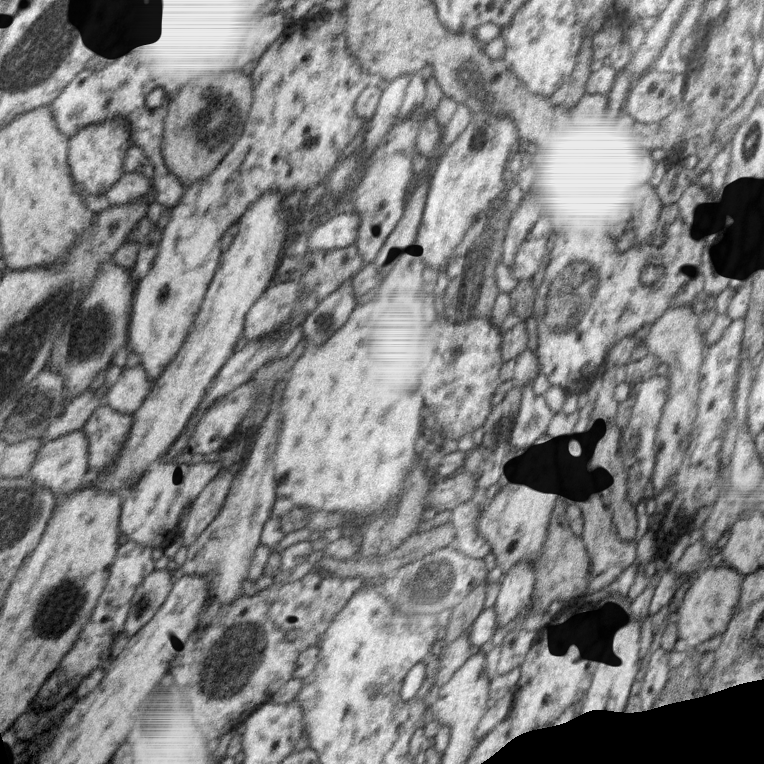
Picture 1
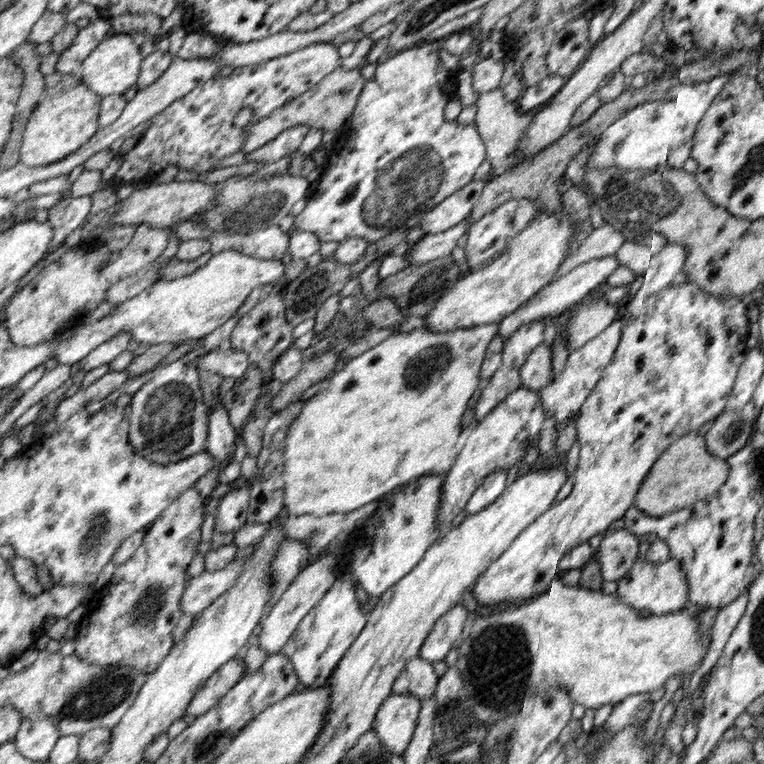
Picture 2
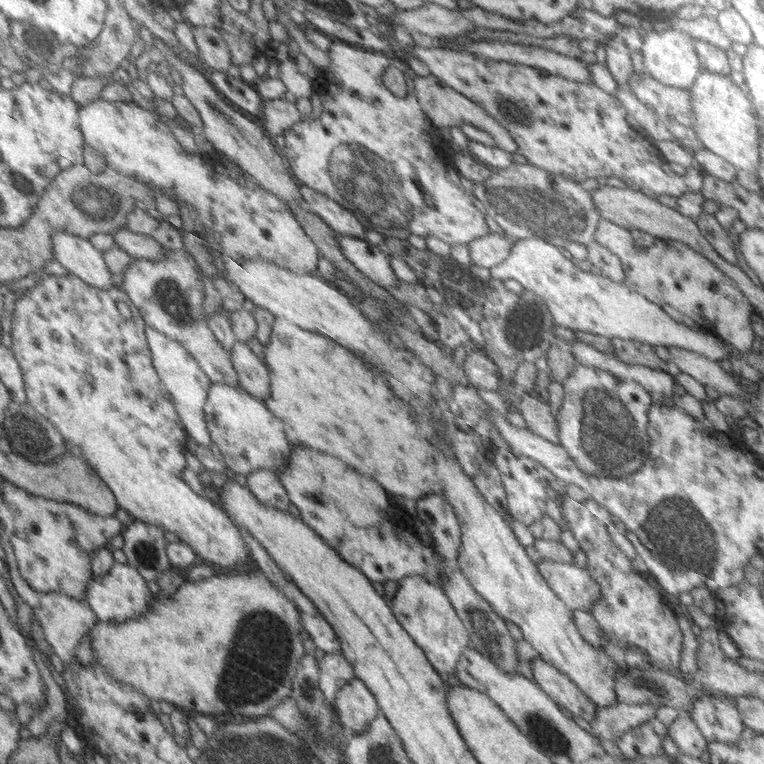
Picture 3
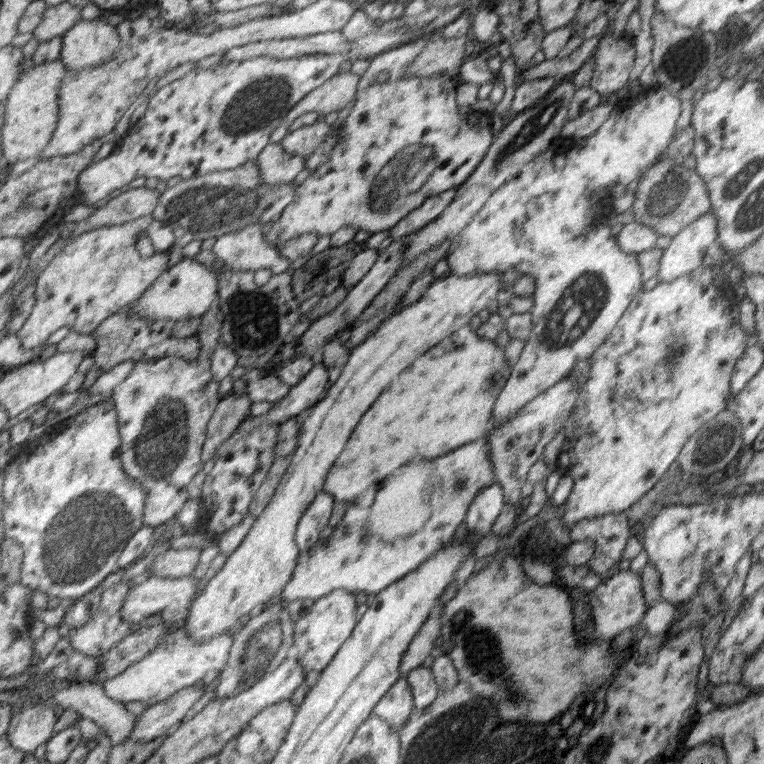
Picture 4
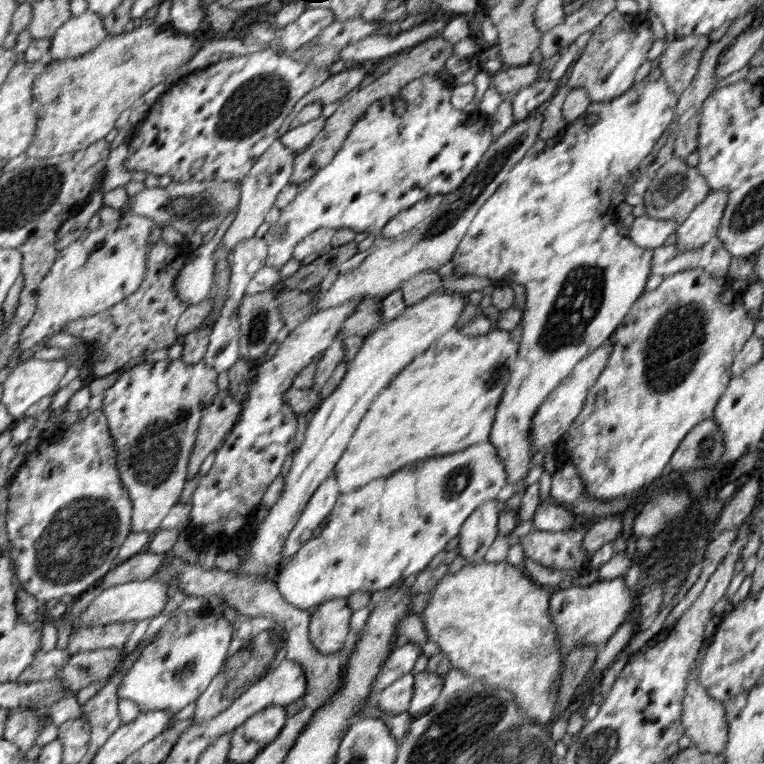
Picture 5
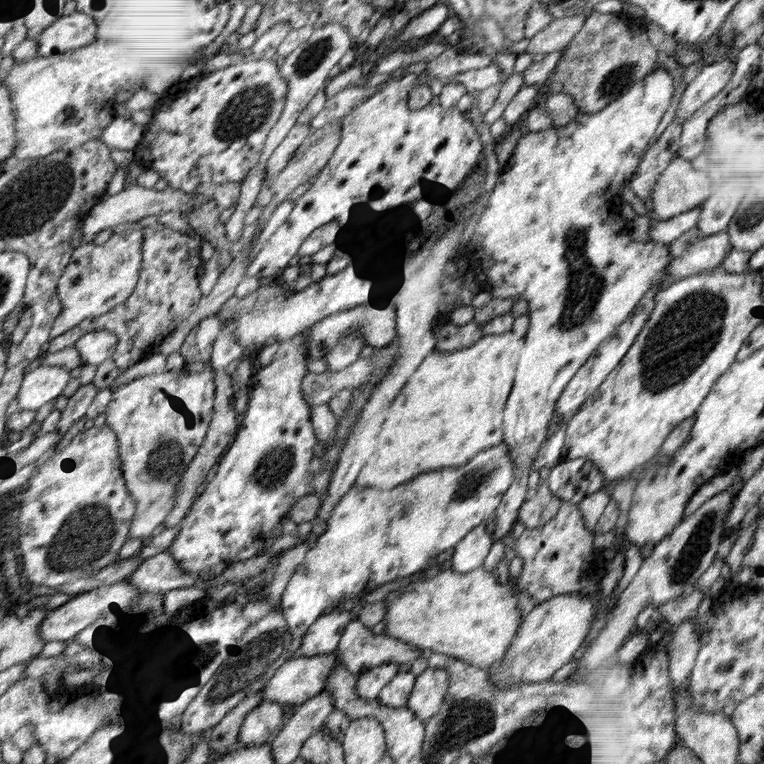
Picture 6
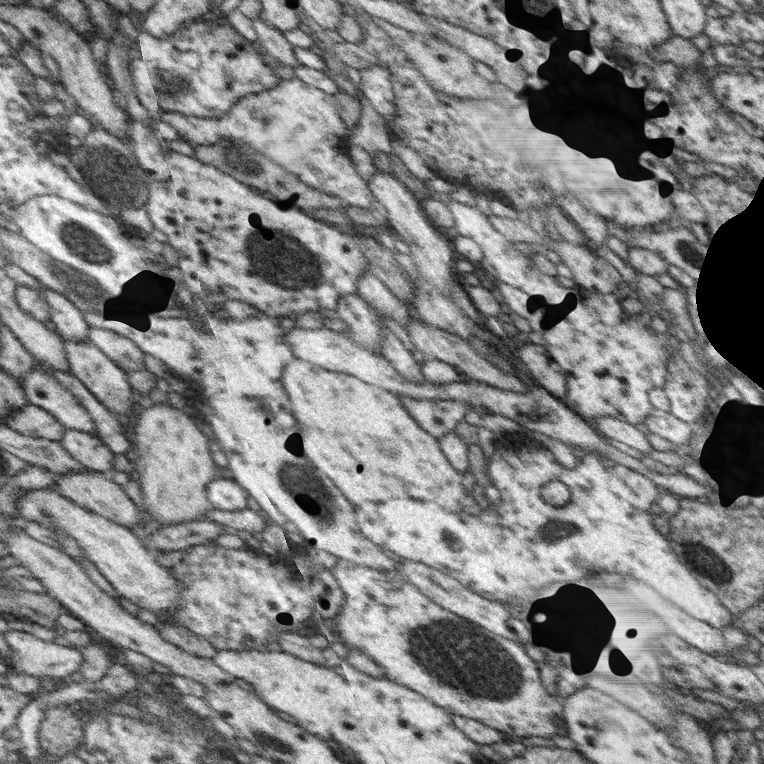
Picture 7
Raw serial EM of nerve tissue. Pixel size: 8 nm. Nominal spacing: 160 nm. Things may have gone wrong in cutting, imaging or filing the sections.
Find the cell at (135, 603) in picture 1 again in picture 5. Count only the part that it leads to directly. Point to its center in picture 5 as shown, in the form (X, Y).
(129, 738)

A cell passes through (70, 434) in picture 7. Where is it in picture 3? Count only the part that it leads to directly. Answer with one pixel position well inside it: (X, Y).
(353, 705)

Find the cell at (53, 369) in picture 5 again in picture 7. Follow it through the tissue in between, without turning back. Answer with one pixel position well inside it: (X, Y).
(327, 14)

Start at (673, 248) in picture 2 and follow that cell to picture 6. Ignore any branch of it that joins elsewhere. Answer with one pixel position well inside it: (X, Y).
(721, 207)

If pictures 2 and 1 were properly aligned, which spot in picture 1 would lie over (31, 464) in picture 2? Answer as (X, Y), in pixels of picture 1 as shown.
(405, 732)

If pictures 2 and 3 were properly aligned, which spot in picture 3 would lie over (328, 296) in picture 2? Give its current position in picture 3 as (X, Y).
(443, 294)

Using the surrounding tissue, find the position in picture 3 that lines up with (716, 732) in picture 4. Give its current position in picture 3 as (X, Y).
(37, 726)

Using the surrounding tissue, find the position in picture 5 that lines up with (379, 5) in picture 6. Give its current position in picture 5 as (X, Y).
(382, 7)

